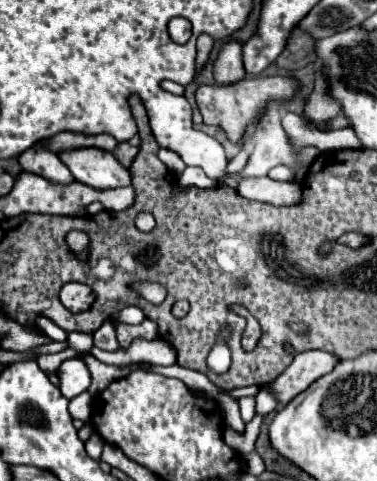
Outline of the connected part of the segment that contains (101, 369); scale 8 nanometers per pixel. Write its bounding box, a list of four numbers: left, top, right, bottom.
[82,354,142,396]

